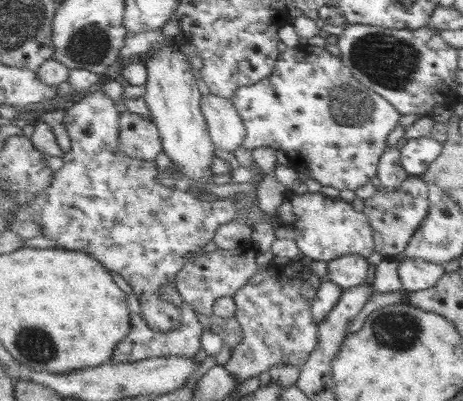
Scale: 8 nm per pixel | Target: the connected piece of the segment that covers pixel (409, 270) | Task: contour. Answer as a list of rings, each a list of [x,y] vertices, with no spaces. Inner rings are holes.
[[[404,257],[400,261],[399,274],[407,291],[422,291],[433,288],[443,278],[443,266],[421,260]]]

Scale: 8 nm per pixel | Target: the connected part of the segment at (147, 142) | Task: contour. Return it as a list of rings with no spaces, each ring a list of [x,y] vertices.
[[[131,111],[122,113],[119,144],[131,158],[153,161],[164,152],[158,127],[149,118]]]

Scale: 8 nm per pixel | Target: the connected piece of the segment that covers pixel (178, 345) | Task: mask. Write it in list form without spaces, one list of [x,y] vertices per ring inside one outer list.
[[[167,285],[162,288],[162,296],[165,300],[172,302],[178,306],[182,312],[181,328],[166,332],[157,332],[153,330],[148,324],[146,319],[141,314],[133,313],[131,315],[131,332],[118,344],[115,349],[112,360],[114,362],[135,363],[150,359],[153,357],[169,357],[169,356],[188,356],[191,358],[201,350],[201,336],[203,336],[203,326],[197,320],[194,307],[187,303],[182,294],[178,293],[173,285]]]

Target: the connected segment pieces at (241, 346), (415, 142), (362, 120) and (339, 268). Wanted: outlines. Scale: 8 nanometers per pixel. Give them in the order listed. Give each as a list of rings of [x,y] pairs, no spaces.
[[[279,258],[275,262],[259,269],[234,296],[237,305],[235,317],[241,323],[244,337],[231,352],[230,359],[224,365],[238,380],[238,384],[251,376],[268,372],[275,365],[291,364],[302,367],[311,353],[318,348],[319,327],[312,313],[312,304],[314,304],[315,297],[318,296],[322,280],[309,269],[306,259],[291,260],[285,266],[281,265]]]
[[[433,137],[412,138],[402,148],[401,164],[410,175],[422,175],[440,157],[444,143]]]
[[[304,43],[295,48],[287,47],[279,54],[278,64],[270,77],[238,88],[231,101],[247,127],[243,148],[273,147],[296,172],[302,171],[321,186],[331,186],[339,191],[356,191],[378,176],[380,158],[387,149],[387,138],[401,120],[395,106],[355,78],[350,67],[339,57],[331,56],[325,48]]]
[[[344,255],[327,264],[327,274],[329,280],[340,284],[344,290],[369,282],[372,279],[372,267],[363,256]]]

